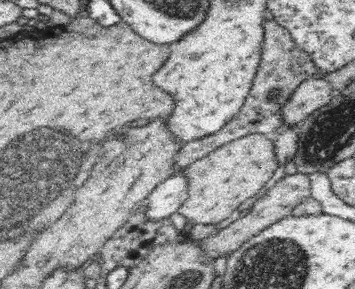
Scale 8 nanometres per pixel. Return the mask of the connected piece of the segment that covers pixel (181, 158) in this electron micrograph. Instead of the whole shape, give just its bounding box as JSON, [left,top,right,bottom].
[173,18,316,170]

